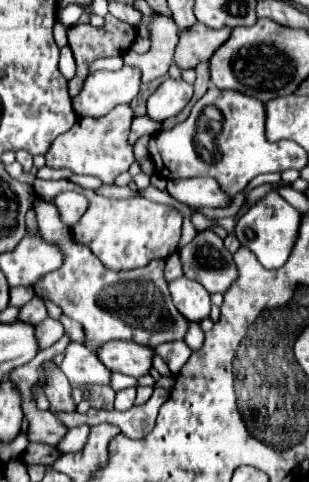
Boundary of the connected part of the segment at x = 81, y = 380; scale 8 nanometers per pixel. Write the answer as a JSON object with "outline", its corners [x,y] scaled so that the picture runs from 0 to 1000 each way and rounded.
{"outline":[[[223,710],[210,722],[210,743],[197,768],[223,784],[230,801],[249,797],[353,797],[359,772],[327,755],[314,734],[288,730],[262,710]]]}

